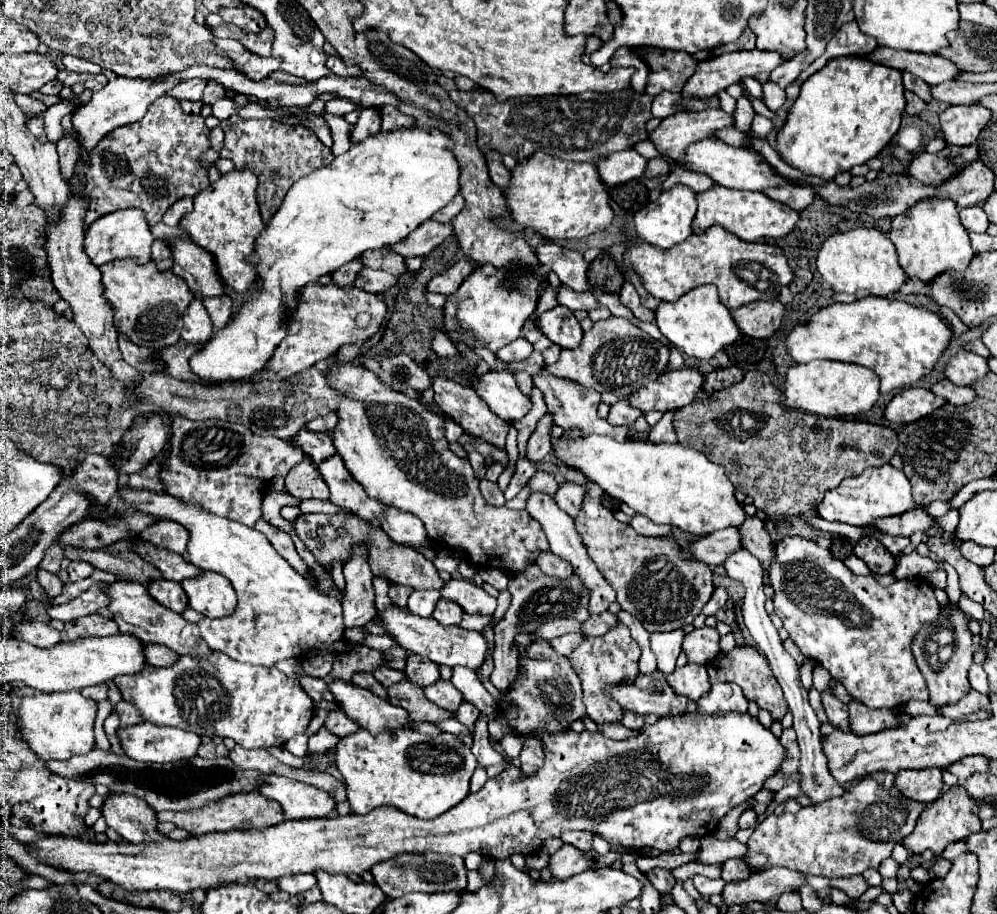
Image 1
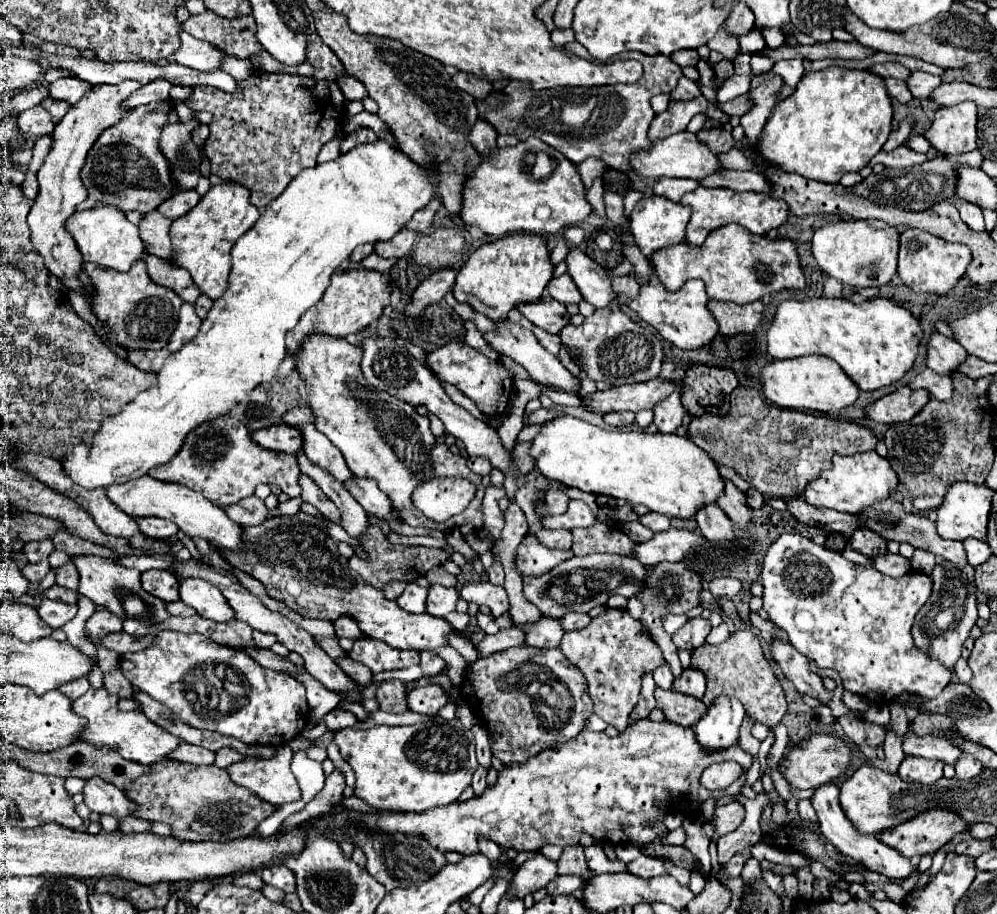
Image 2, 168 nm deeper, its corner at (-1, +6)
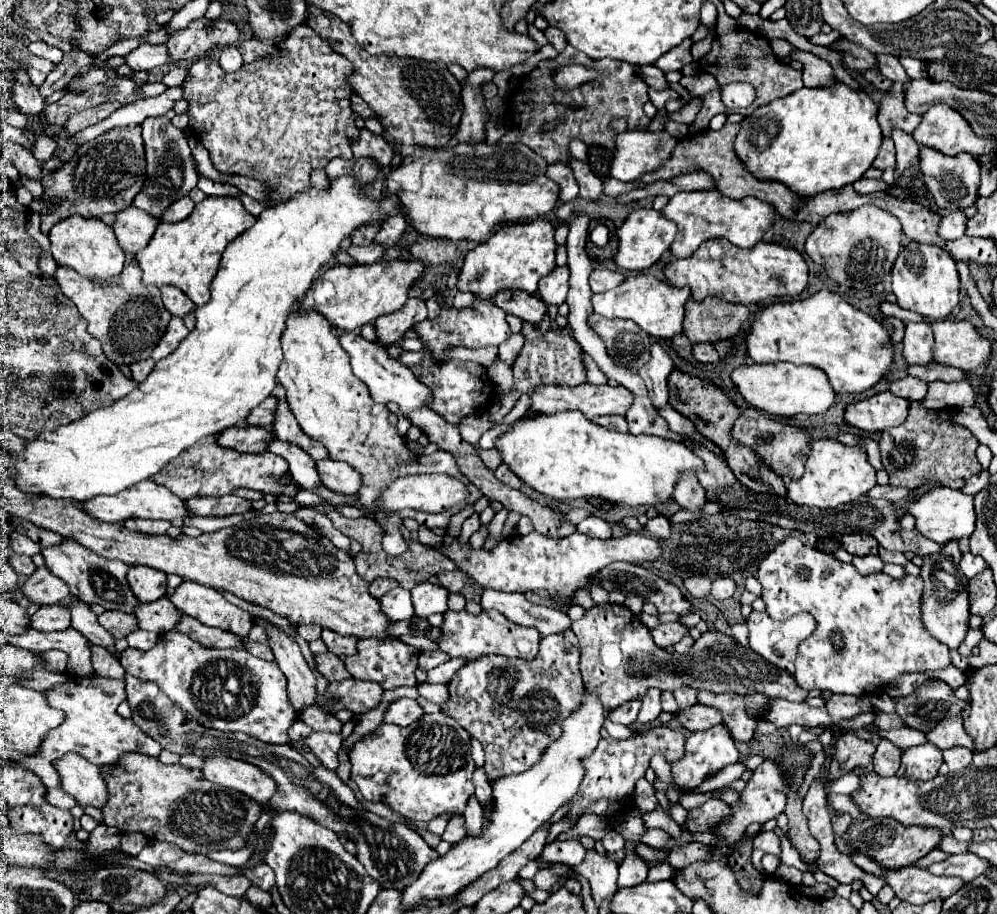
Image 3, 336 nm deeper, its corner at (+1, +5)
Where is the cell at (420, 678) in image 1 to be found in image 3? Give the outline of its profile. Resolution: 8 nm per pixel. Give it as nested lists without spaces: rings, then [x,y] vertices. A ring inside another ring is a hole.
[[[435,649],[435,651],[423,651],[423,653],[419,655],[419,669],[431,671],[433,667],[437,667],[437,665],[441,665],[441,663],[445,663],[445,661],[449,661],[449,659],[451,659],[451,657],[449,657],[447,653],[439,651],[439,649]]]

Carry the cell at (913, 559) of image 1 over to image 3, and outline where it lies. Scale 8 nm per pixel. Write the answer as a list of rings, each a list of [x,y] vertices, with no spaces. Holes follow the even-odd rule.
[[[867,555],[867,557],[853,557],[853,567],[863,573],[863,575],[871,575],[871,573],[879,573],[883,569],[883,561],[877,555]]]

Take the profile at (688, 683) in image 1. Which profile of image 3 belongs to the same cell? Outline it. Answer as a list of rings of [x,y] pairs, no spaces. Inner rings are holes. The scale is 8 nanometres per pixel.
[[[681,687],[681,689],[677,689],[673,695],[675,695],[675,701],[677,701],[677,705],[679,705],[681,711],[683,711],[685,707],[691,707],[691,705],[697,703],[695,691],[689,689],[689,687]]]

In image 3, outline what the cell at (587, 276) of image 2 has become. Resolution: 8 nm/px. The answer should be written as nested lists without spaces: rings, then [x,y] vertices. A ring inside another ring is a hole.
[[[635,275],[627,277],[619,287],[593,295],[593,309],[595,313],[607,319],[631,319],[643,331],[647,331],[655,339],[667,339],[683,333],[683,317],[685,317],[685,301],[691,297],[689,289],[677,289],[659,281],[653,275]]]

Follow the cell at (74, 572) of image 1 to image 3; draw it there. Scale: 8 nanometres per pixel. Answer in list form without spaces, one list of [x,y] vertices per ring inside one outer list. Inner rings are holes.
[[[39,567],[21,587],[23,597],[35,605],[53,605],[69,595],[67,585],[49,573],[47,567]]]

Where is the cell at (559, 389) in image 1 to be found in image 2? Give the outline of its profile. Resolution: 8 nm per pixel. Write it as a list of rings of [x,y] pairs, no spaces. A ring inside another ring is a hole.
[[[497,322],[497,330],[491,332],[491,334],[485,334],[483,338],[485,338],[497,352],[501,352],[503,356],[509,356],[509,358],[513,358],[515,362],[519,362],[519,364],[527,370],[527,374],[531,376],[531,380],[543,382],[543,384],[547,384],[547,386],[551,386],[551,388],[555,388],[555,390],[559,390],[559,392],[579,394],[579,390],[581,390],[581,380],[579,380],[579,376],[573,376],[573,374],[561,364],[561,360],[559,360],[557,356],[549,354],[549,352],[537,342],[537,338],[533,336],[531,330],[525,330],[525,328],[521,328],[519,324],[515,324],[515,322]]]

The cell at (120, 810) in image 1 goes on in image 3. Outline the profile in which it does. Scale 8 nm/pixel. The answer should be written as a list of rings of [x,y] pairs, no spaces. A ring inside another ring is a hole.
[[[67,753],[61,759],[55,759],[53,767],[59,773],[63,791],[71,793],[77,803],[95,807],[103,807],[107,803],[107,785],[97,765],[87,763],[81,755]]]

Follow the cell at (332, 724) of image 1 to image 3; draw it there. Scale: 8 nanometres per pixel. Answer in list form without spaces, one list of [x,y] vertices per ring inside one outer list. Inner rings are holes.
[[[311,705],[303,711],[303,715],[299,717],[307,727],[311,727],[313,731],[327,731],[327,733],[339,733],[343,723],[335,717],[335,715],[327,715],[321,707]]]

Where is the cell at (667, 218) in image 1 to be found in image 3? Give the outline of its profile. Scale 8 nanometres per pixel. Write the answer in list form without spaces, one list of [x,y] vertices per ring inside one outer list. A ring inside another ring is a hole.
[[[639,209],[633,211],[627,221],[617,229],[617,253],[613,257],[615,265],[623,271],[643,271],[649,269],[651,265],[655,265],[659,261],[659,257],[671,247],[673,239],[675,239],[675,223],[671,223],[669,219],[665,219],[659,211],[655,209]]]

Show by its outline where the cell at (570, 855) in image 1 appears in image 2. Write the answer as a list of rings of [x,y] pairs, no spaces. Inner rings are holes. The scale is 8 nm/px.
[[[535,852],[533,858],[525,860],[517,872],[515,872],[515,878],[513,878],[513,886],[511,890],[517,894],[517,896],[525,896],[529,892],[535,892],[543,886],[547,886],[551,880],[555,880],[559,874],[557,874],[557,860],[551,860],[547,858],[543,852]]]

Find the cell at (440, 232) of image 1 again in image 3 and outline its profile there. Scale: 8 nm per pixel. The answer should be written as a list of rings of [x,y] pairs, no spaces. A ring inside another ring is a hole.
[[[351,245],[349,247],[349,257],[355,259],[355,263],[375,263],[385,257],[385,247],[381,245]]]

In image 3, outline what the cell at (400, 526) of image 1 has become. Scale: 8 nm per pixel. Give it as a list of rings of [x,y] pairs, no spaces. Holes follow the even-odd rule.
[[[321,459],[315,461],[315,467],[319,471],[319,477],[323,483],[327,483],[329,489],[341,491],[347,495],[357,495],[361,487],[361,475],[347,467],[347,463],[331,461],[331,459]]]

